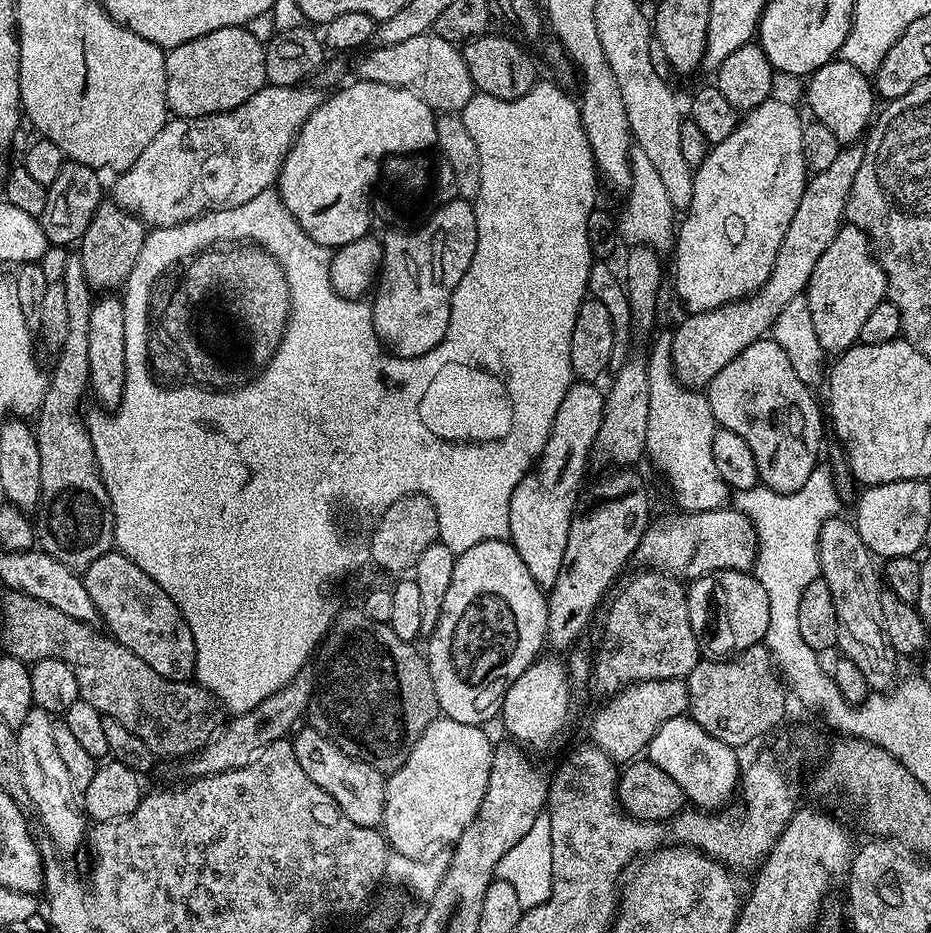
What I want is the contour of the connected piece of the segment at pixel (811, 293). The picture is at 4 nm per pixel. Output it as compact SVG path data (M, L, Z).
M845 223L838 230L834 242L826 246L826 254L818 258L814 274L810 274L807 298L814 331L822 342L825 353L839 354L848 351L859 341L866 318L886 298L888 279L868 243L868 236L861 228Z

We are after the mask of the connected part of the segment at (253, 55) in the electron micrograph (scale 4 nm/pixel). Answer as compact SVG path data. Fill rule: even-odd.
M244 26L222 27L167 51L166 98L175 117L204 117L236 109L267 85L264 44L250 31Z

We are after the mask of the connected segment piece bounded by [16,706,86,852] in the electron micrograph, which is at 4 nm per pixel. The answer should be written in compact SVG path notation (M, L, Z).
M32 707L26 714L26 722L16 729L18 738L18 762L22 766L22 778L25 797L36 807L40 815L40 824L52 844L60 852L76 852L86 840L86 816L81 811L82 804L78 799L78 789L70 782L70 773L58 754L54 742L53 713Z

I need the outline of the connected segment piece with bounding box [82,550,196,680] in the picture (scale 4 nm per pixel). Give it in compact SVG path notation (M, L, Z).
M118 550L102 554L102 558L94 558L88 568L83 569L82 579L86 586L86 594L96 607L96 615L112 639L125 644L131 652L138 654L150 670L158 670L171 680L187 680L196 670L196 651L194 638L190 634L190 626L182 618L178 606L130 558L126 558Z

